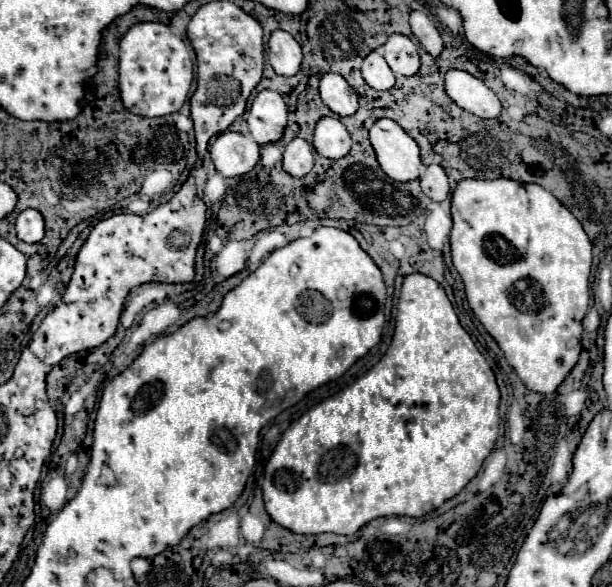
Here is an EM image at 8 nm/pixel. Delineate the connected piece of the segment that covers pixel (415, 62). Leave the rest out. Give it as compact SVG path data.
M390 35L384 43L384 59L396 77L410 77L420 69L416 45L406 35Z

